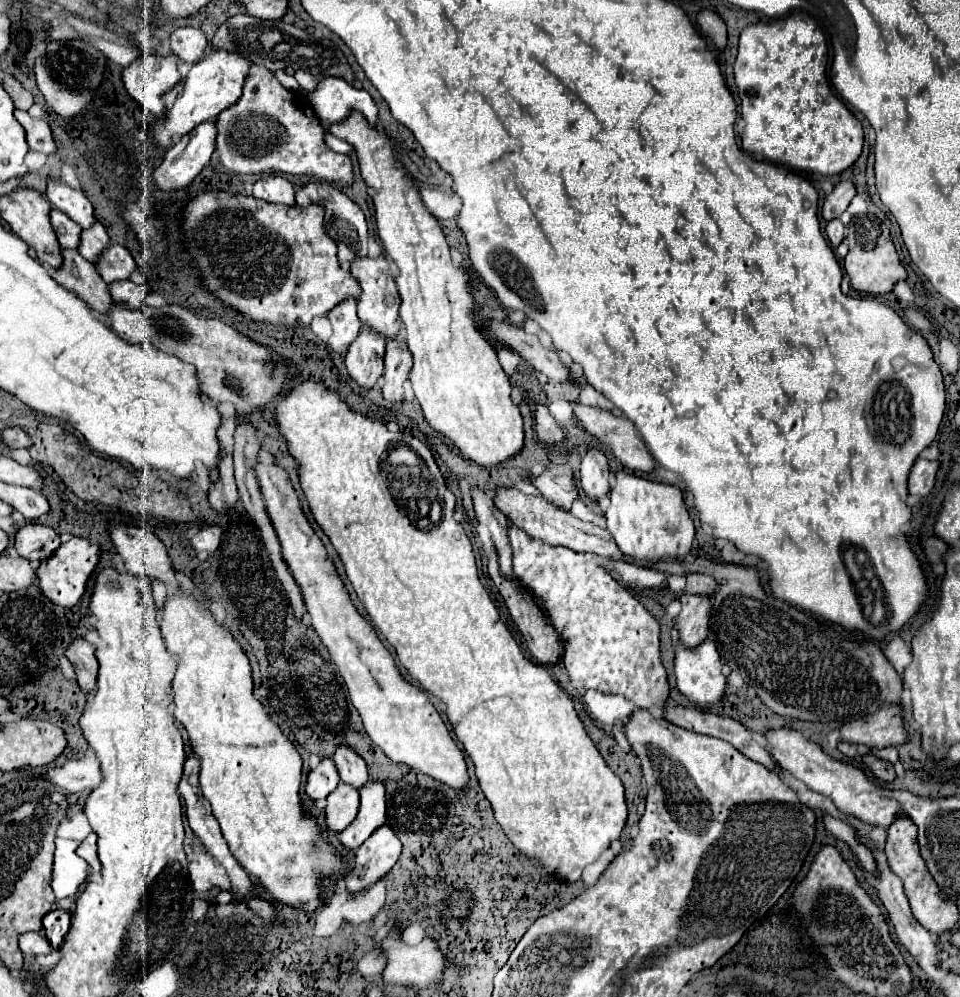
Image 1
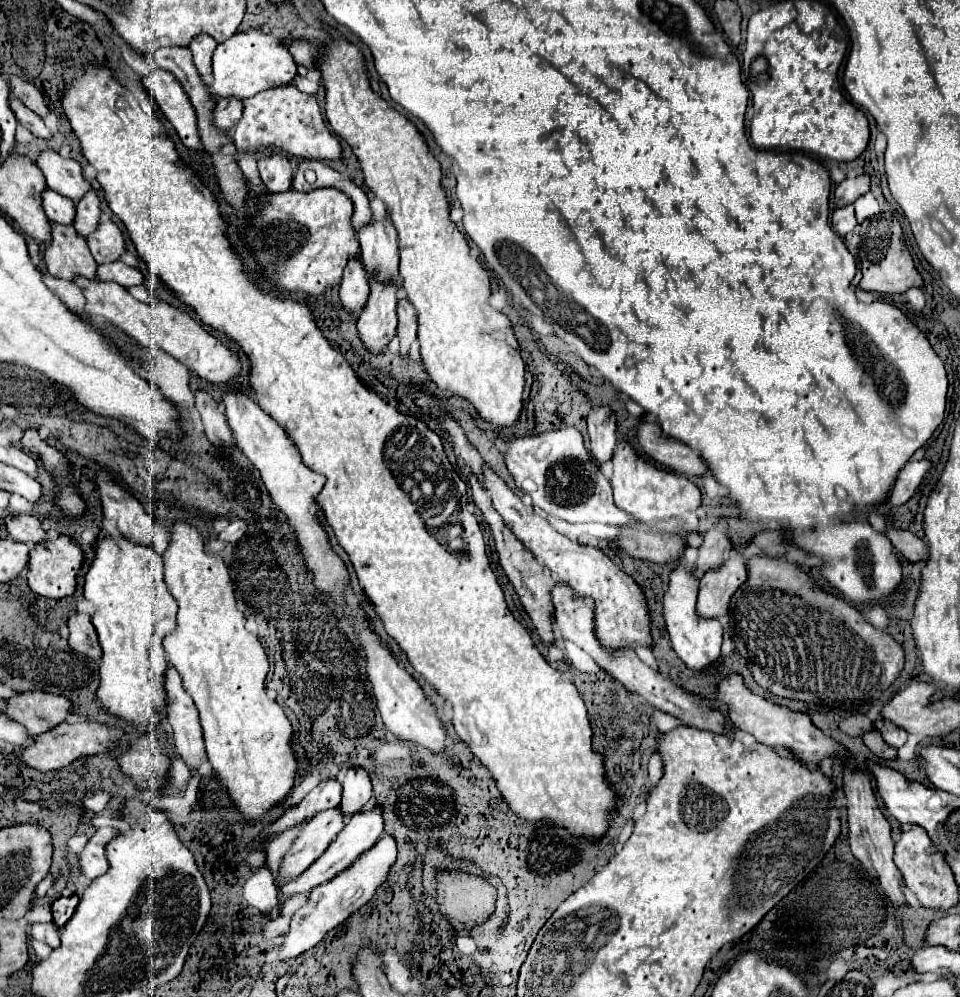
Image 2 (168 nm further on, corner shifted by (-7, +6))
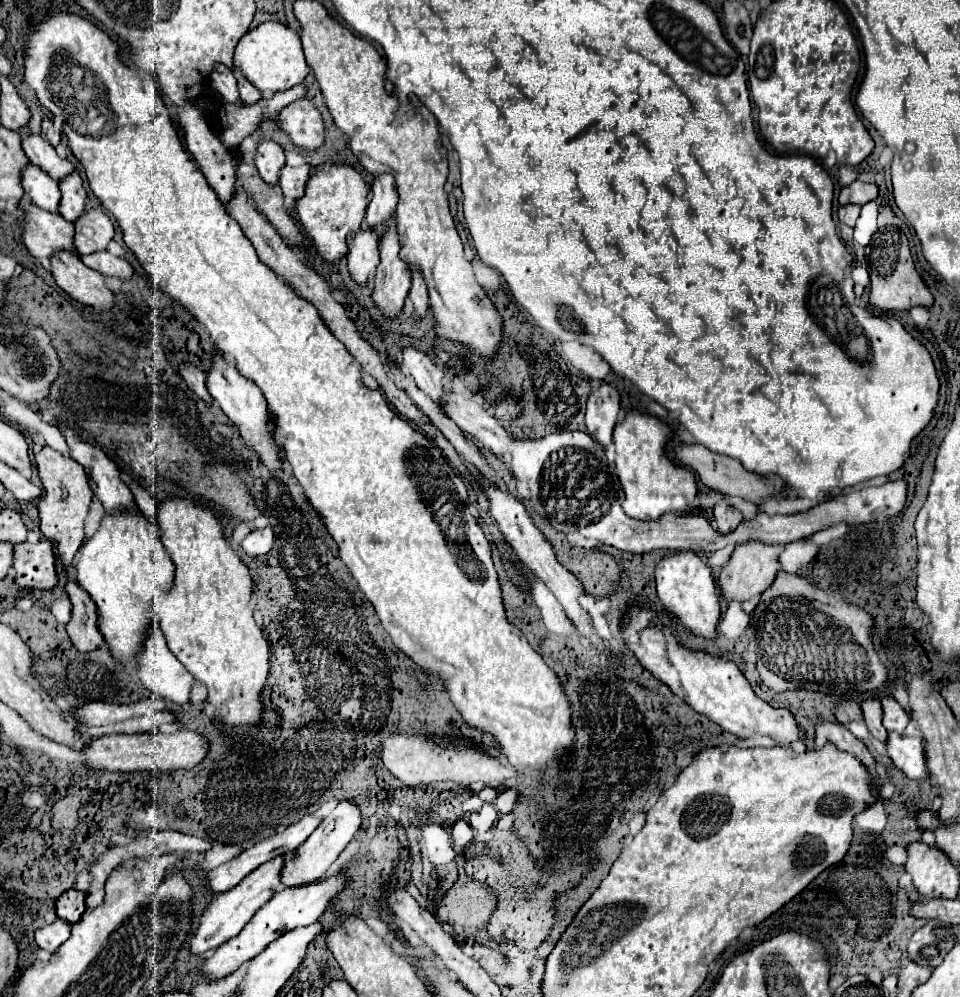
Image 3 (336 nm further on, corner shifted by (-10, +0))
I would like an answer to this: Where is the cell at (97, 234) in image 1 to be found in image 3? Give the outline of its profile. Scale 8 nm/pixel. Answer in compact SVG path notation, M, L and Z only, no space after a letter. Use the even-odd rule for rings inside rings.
M72 171L70 175L66 175L64 179L58 181L62 199L58 205L58 213L66 219L66 221L74 221L82 215L84 205L86 205L86 191L82 187L82 179L76 171Z

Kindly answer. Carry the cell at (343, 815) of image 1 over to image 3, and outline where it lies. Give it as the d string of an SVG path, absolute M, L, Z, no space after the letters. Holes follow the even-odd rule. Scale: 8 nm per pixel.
M276 857L264 865L260 865L256 871L252 871L248 877L244 877L234 889L226 891L224 895L218 895L212 899L212 903L202 911L200 925L194 931L190 939L190 955L204 955L210 949L220 947L228 939L236 937L242 927L252 919L252 915L272 897L272 889L280 885L280 869L284 867L284 857Z

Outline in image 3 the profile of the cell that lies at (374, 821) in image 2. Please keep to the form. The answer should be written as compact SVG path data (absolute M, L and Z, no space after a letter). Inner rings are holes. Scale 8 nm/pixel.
M334 875L334 877L326 877L320 879L320 883L310 883L304 887L294 887L294 889L284 889L280 893L276 893L268 903L264 903L254 917L246 923L246 927L228 943L220 945L218 949L214 949L212 953L208 953L204 957L204 963L200 965L200 973L206 981L214 981L214 979L224 979L232 973L236 973L240 969L242 963L254 959L256 955L260 955L272 941L276 941L280 935L284 935L286 931L292 931L296 927L306 927L318 921L318 917L322 915L322 911L326 909L328 901L342 891L346 883L344 875Z

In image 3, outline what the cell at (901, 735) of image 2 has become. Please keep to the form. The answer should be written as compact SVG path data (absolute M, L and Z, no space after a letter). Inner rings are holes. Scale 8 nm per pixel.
M884 695L882 697L882 709L884 709L884 727L886 727L886 731L904 733L906 725L910 723L910 715L904 711L904 707L892 695Z

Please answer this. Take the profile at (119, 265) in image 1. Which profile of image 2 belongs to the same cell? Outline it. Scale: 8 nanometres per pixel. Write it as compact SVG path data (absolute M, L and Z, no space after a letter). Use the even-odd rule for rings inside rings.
M103 221L99 229L87 239L91 255L95 261L109 263L109 261L119 261L121 255L125 253L125 239L121 229L113 221Z

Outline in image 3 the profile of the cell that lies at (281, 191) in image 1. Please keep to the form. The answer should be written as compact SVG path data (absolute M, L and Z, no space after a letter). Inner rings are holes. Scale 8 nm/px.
M274 141L258 143L254 165L266 183L278 183L278 173L280 173L280 167L284 167L284 163L286 163L286 157L278 143Z

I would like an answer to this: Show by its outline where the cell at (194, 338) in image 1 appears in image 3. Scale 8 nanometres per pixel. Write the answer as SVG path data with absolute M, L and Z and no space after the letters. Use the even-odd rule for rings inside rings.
M72 251L52 253L50 269L58 287L62 287L72 299L100 311L112 307L112 291L104 285L102 275L86 267L76 253Z

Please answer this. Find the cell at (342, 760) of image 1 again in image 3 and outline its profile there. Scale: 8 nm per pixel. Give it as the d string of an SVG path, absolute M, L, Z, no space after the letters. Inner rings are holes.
M350 801L340 803L322 823L314 829L314 833L306 839L304 845L298 847L298 851L288 857L288 863L284 861L284 869L280 871L280 883L284 887L302 887L306 883L314 883L316 879L324 877L328 867L338 859L338 855L344 851L344 847L350 843L354 833L360 829L360 811Z

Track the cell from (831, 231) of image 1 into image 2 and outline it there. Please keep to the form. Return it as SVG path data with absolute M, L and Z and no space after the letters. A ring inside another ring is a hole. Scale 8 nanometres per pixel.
M853 205L835 209L835 213L831 215L831 227L841 237L845 237L849 231L853 231L855 225L857 225L857 219L855 219L855 213L853 213Z

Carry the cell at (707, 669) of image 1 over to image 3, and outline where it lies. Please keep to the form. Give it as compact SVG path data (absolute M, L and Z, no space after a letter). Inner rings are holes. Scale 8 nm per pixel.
M678 551L668 557L662 557L656 563L656 587L658 587L658 597L664 603L666 611L670 611L682 627L706 639L714 639L716 623L720 617L716 583L710 567L696 553Z

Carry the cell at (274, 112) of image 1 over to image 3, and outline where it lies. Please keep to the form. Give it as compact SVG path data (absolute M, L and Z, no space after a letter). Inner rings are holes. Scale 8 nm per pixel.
M306 99L290 103L280 113L280 129L304 149L316 149L324 141L324 123L320 113Z

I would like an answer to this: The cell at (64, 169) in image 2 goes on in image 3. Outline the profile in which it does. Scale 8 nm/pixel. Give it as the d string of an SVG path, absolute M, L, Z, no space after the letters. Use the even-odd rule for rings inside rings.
M26 135L22 139L22 149L32 163L48 171L48 175L52 175L56 181L68 175L68 171L74 171L74 165L68 159L60 159L54 147L40 135Z

